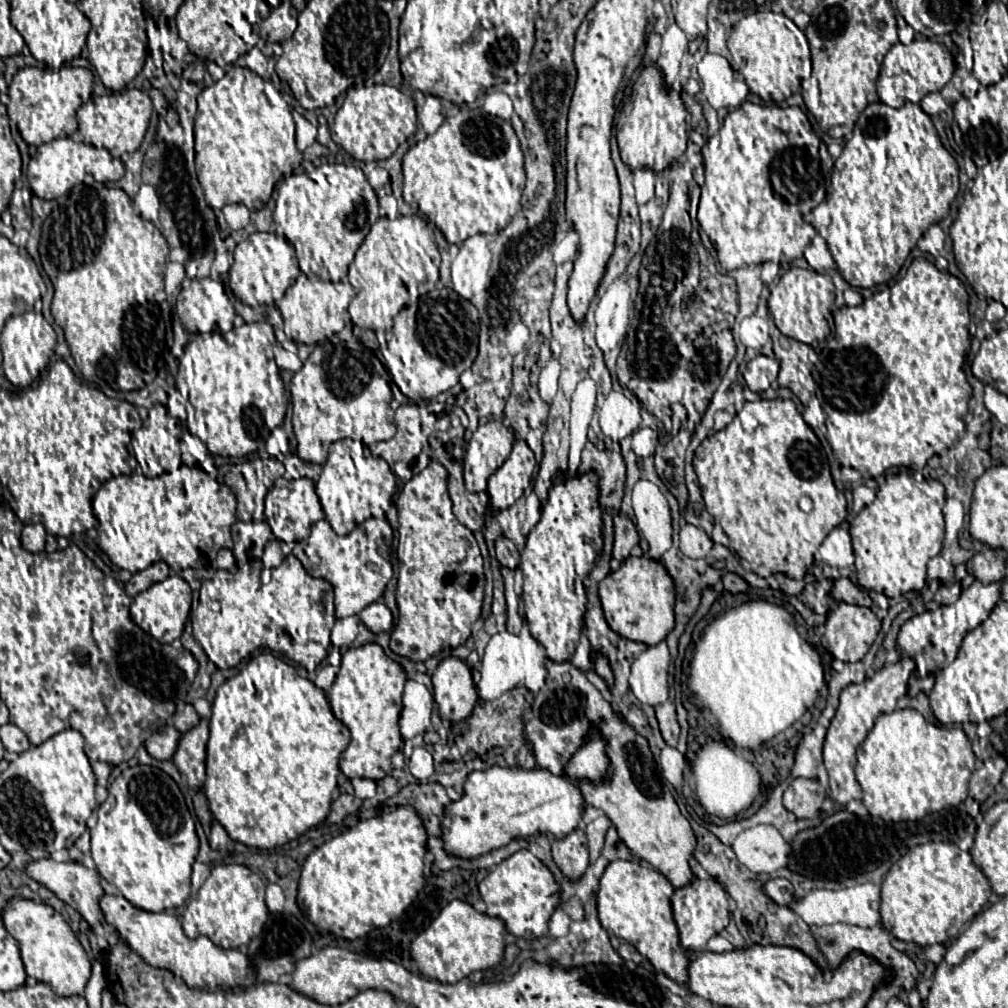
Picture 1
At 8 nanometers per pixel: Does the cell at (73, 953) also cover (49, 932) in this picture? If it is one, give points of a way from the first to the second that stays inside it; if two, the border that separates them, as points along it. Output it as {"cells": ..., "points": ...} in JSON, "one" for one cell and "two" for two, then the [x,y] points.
{"cells":"one","points":[[66,936]]}

